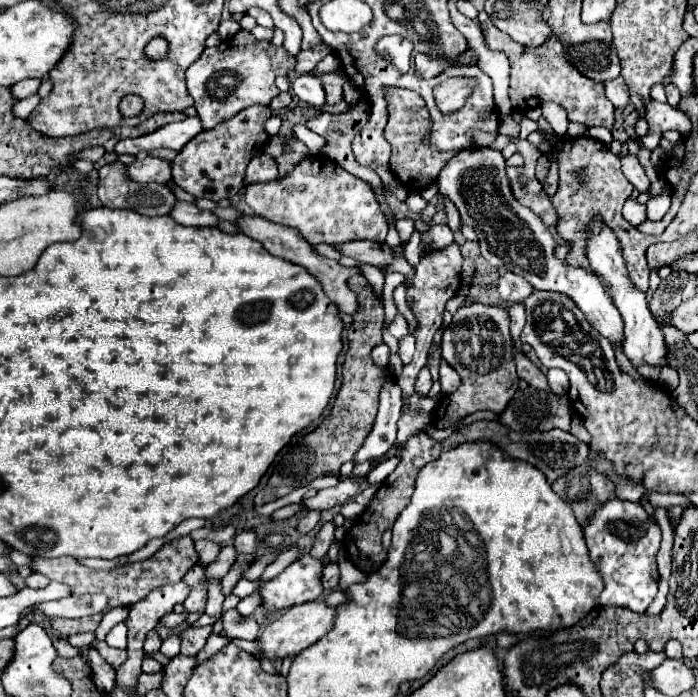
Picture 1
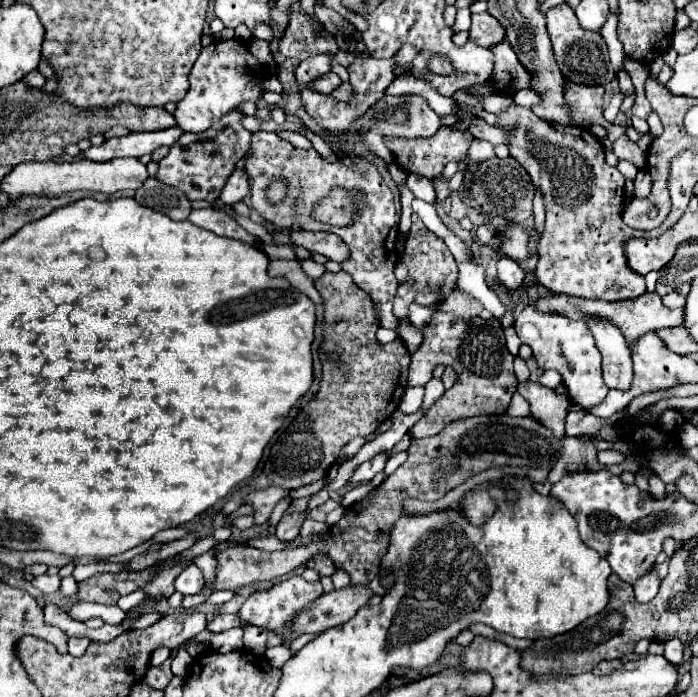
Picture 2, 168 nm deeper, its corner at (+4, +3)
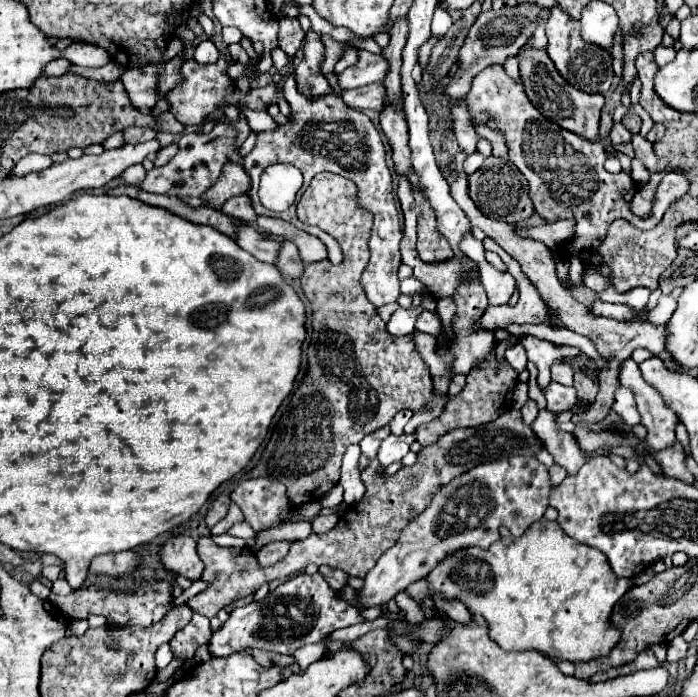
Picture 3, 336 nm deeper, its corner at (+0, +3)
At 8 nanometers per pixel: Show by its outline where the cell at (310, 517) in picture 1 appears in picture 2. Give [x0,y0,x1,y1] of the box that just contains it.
[276,511,306,543]

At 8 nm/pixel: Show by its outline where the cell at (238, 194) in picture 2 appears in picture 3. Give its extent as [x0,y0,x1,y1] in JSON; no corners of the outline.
[222,193,256,225]

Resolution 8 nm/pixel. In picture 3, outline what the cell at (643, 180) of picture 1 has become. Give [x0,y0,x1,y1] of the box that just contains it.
[610,123,632,145]

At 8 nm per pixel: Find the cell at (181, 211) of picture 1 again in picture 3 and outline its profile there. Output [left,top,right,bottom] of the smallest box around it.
[234,225,280,263]

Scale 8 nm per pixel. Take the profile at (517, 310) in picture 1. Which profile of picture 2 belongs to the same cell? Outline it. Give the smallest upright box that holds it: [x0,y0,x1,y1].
[504,327,522,357]

